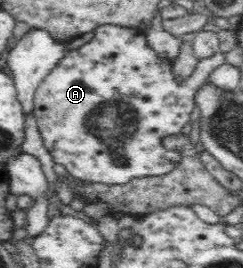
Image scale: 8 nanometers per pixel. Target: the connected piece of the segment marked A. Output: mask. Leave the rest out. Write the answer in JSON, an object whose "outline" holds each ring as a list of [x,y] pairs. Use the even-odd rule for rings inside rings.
{"outline":[[[101,25],[94,36],[77,49],[67,51],[59,64],[41,82],[35,93],[32,113],[37,130],[55,164],[63,164],[75,180],[103,185],[125,184],[132,178],[161,176],[173,170],[180,153],[165,148],[165,138],[181,133],[194,114],[193,92],[202,86],[209,74],[225,64],[225,53],[199,58],[193,74],[178,84],[172,65],[158,60],[145,44],[145,33],[139,28]]]}

